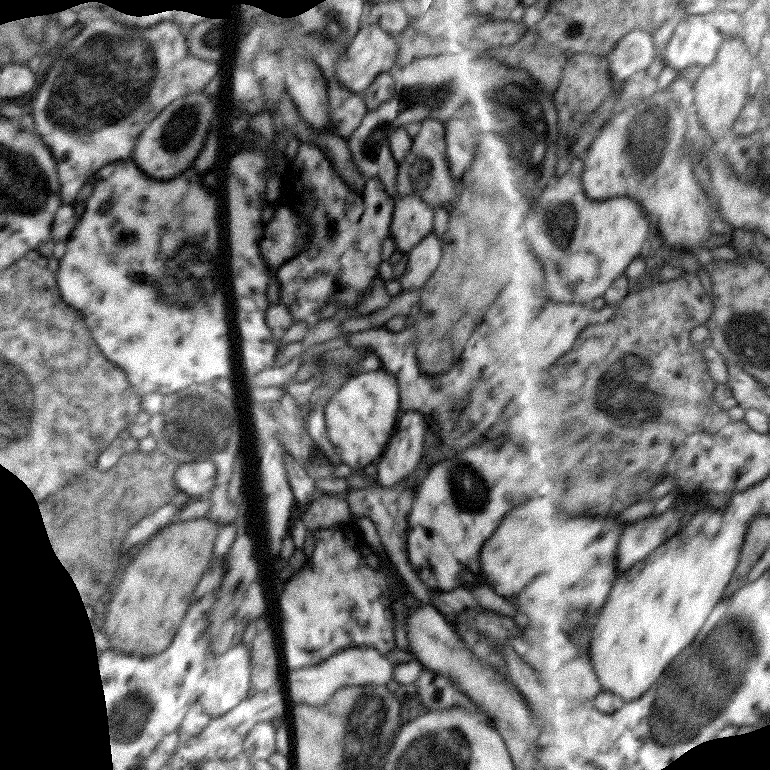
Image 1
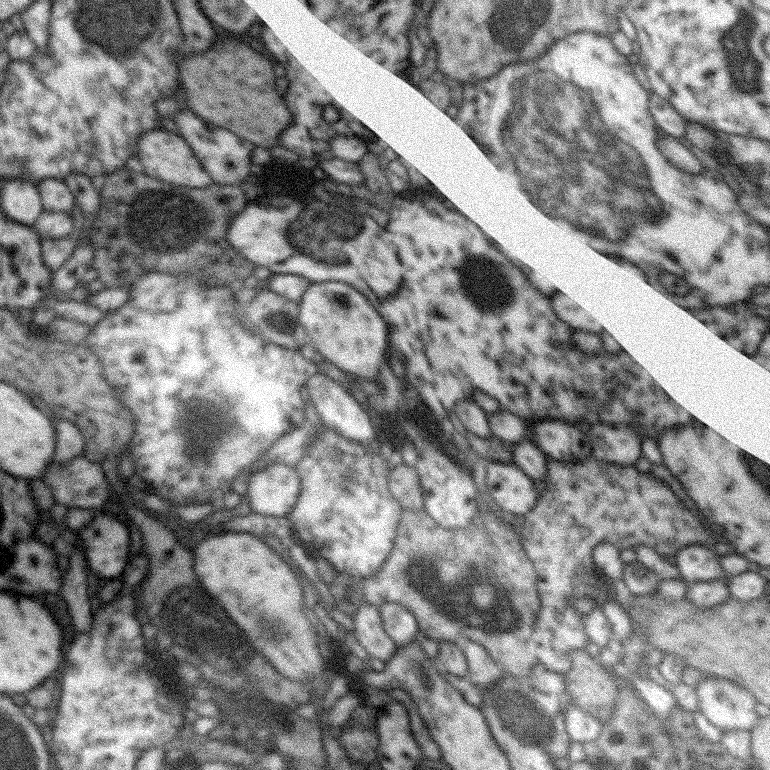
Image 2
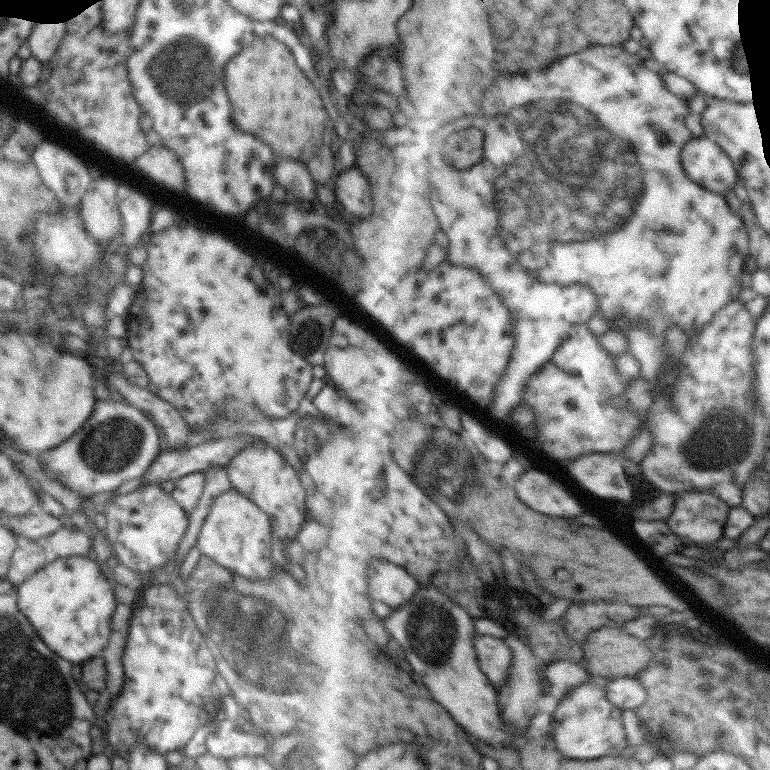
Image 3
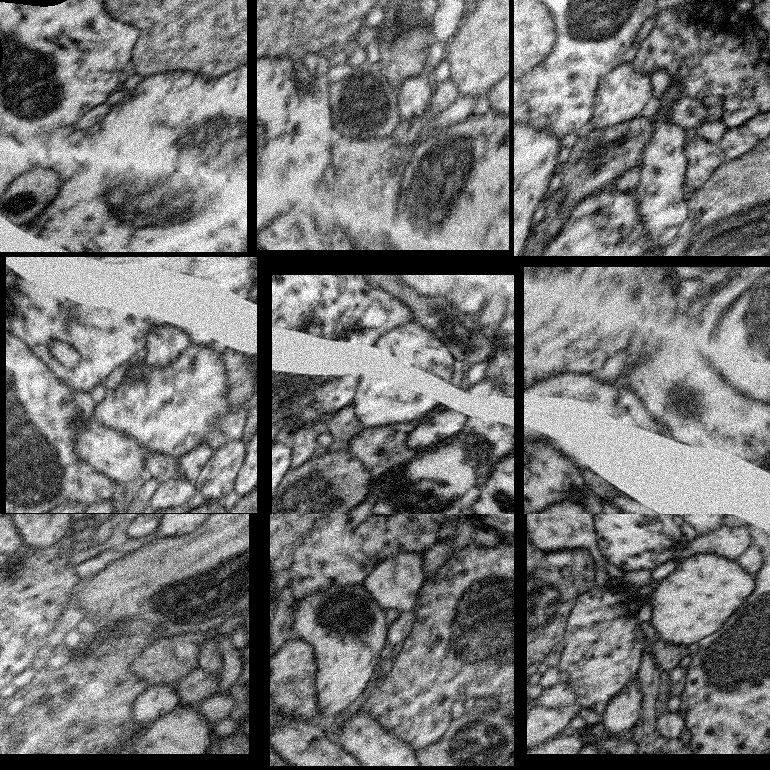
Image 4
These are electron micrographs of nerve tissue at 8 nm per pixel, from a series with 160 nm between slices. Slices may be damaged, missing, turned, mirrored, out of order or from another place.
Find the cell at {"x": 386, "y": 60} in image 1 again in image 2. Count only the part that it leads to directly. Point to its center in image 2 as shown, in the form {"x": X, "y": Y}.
{"x": 698, "y": 564}

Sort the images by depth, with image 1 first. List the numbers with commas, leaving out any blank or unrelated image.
1, 4, 3, 2

